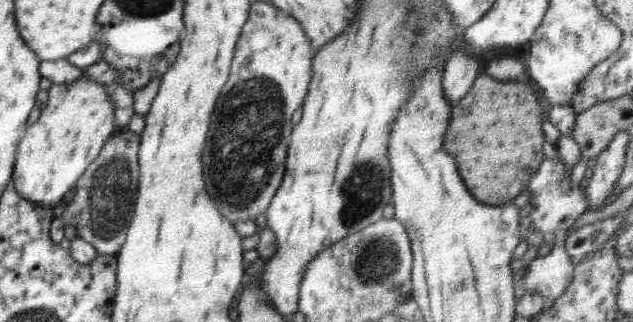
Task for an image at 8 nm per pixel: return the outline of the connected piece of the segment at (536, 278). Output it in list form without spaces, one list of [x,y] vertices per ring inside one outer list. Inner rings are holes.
[[[565,231],[556,232],[552,251],[544,257],[537,256],[525,268],[524,282],[544,299],[556,300],[562,292],[566,292],[574,278],[575,266],[564,249],[566,239]]]

